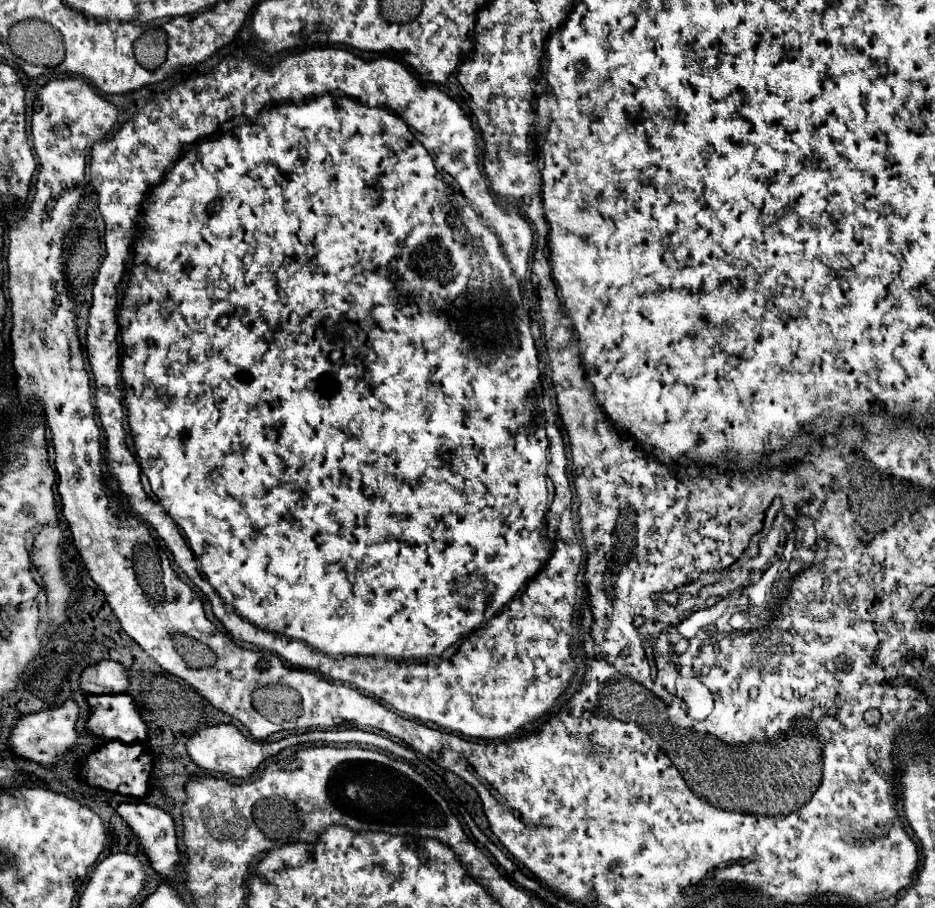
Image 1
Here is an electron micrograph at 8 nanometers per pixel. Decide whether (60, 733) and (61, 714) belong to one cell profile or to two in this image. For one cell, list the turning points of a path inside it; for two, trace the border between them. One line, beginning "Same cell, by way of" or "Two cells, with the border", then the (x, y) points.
Same cell, by way of (59, 724)

